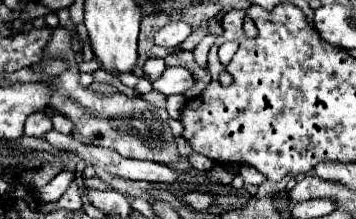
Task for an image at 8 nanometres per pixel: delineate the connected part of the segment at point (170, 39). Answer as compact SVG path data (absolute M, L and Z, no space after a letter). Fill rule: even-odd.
M170 22L162 30L156 32L154 42L156 42L156 46L174 48L174 46L180 46L190 36L190 32L192 32L192 28L186 22Z

